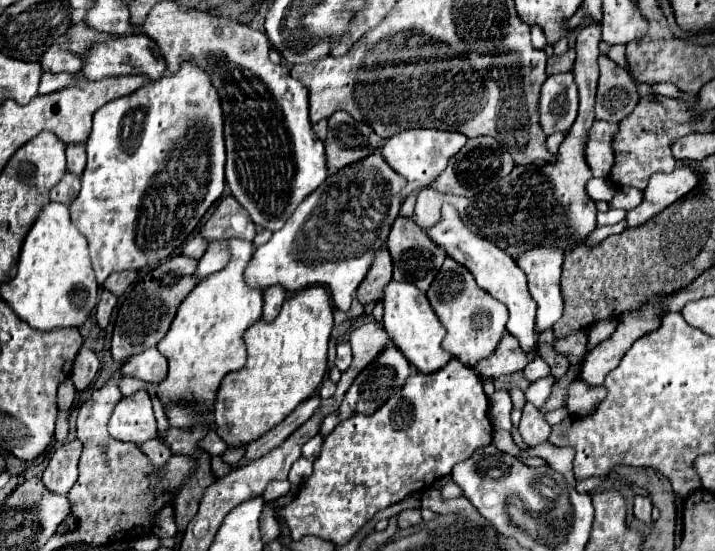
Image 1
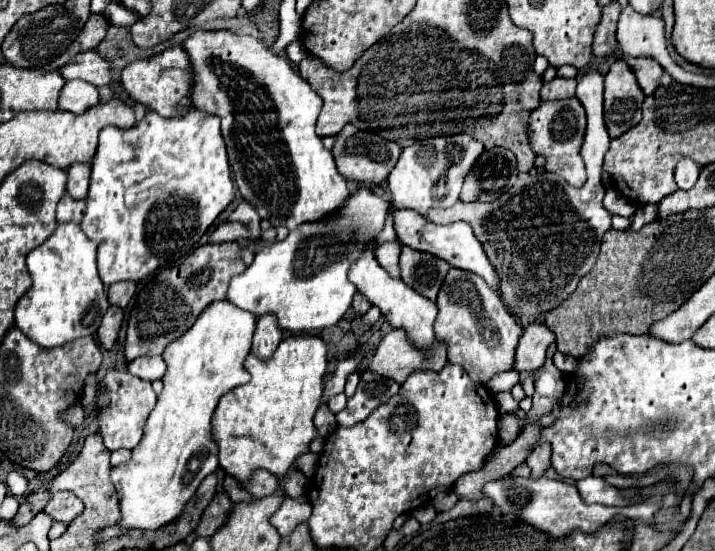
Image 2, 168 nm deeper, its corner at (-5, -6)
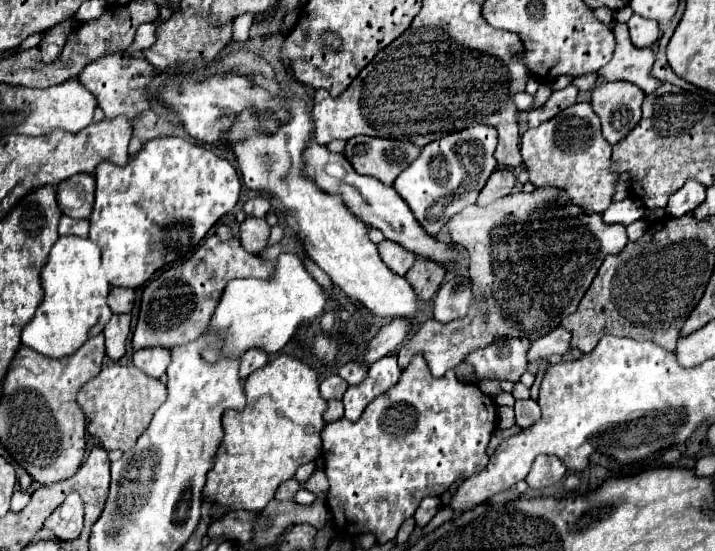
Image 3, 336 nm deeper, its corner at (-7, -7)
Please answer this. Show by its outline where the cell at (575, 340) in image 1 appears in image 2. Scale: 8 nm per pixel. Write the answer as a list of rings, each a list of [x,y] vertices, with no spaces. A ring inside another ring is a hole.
[[[556,351],[556,355],[554,355],[554,365],[556,365],[562,373],[572,375],[572,373],[576,373],[576,369],[578,369],[578,359],[576,359],[576,357],[570,357],[570,355],[564,355],[564,353],[560,353],[560,351]]]

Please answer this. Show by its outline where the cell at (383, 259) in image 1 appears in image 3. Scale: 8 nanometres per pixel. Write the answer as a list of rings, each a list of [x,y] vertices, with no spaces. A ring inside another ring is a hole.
[[[384,240],[384,242],[378,244],[378,254],[384,260],[384,264],[400,276],[404,276],[416,260],[416,256],[412,252],[408,252],[406,248],[402,248],[400,244],[390,242],[390,240]]]

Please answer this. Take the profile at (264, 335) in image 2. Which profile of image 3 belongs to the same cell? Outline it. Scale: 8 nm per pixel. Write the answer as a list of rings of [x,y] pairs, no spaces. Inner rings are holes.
[[[256,348],[248,350],[248,352],[240,358],[240,378],[246,380],[246,376],[250,376],[250,374],[256,372],[258,368],[266,366],[266,362],[268,362],[268,354],[266,354],[266,352],[256,350]]]

